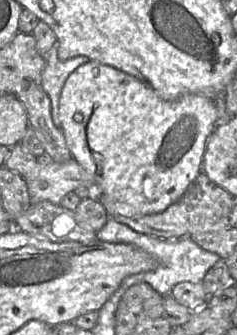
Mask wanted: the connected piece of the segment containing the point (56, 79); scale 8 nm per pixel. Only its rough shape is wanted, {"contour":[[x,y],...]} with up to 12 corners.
{"contour":[[56,41],[44,55],[40,85],[50,98],[53,122],[61,129],[59,100],[64,83],[90,60],[58,57]]}

